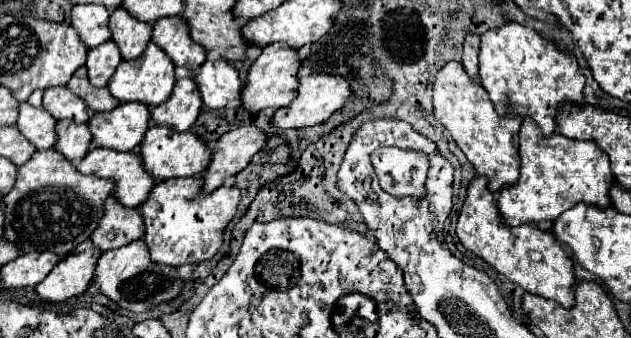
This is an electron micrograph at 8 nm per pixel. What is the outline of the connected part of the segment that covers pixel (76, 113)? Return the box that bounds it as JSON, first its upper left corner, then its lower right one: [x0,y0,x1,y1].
[42,86,90,124]

